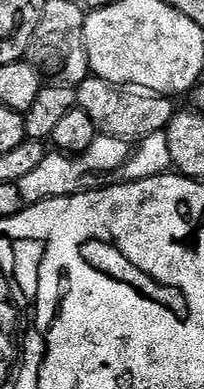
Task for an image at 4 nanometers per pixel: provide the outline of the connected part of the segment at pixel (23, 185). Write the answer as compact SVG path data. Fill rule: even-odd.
M166 133L145 136L140 142L127 142L108 134L99 134L83 154L49 152L25 180L19 182L21 196L27 206L35 206L50 198L68 198L85 190L102 190L104 186L120 186L137 180L149 180L172 169L169 140Z

